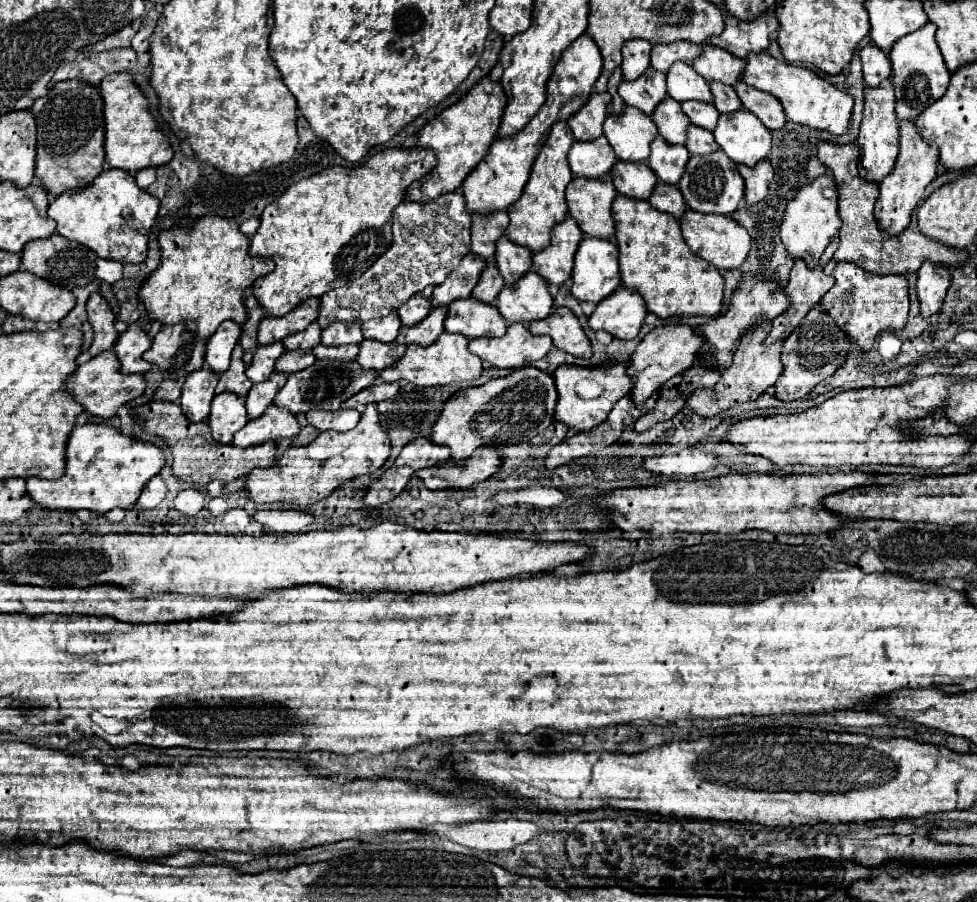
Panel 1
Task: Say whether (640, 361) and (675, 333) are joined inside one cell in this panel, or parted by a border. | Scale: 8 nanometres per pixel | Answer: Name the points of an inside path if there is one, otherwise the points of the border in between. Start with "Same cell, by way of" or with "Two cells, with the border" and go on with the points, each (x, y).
Same cell, by way of (639, 360)

